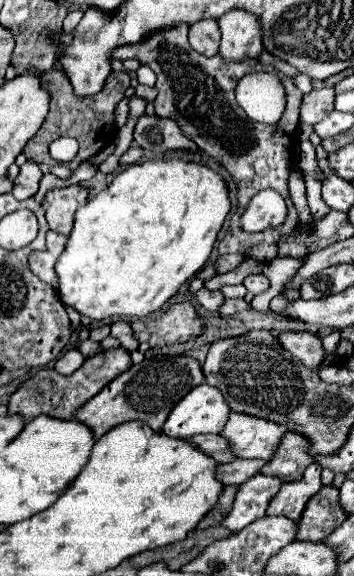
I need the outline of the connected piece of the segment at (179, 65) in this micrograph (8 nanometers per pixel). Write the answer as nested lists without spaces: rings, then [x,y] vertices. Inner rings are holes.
[[[176,25],[168,27],[164,31],[154,31],[152,35],[146,35],[140,43],[116,47],[112,51],[114,59],[138,59],[140,63],[148,65],[158,81],[158,97],[156,97],[156,115],[160,117],[172,117],[178,123],[190,123],[190,125],[180,125],[182,133],[192,139],[202,151],[218,159],[236,179],[238,185],[238,209],[230,217],[230,233],[220,241],[218,253],[246,253],[250,257],[256,257],[260,261],[270,261],[276,257],[276,245],[278,241],[288,235],[296,221],[298,213],[288,197],[288,165],[290,165],[290,149],[294,143],[296,127],[298,127],[298,117],[300,117],[300,103],[302,103],[302,93],[296,89],[290,77],[286,77],[282,71],[278,71],[272,65],[262,65],[258,59],[244,59],[240,63],[224,63],[220,55],[214,57],[204,57],[198,51],[194,51],[188,43],[188,25]],[[250,73],[276,73],[278,79],[282,81],[286,89],[286,111],[276,125],[266,125],[266,123],[252,123],[248,115],[238,107],[236,103],[236,83]],[[262,189],[274,189],[278,191],[286,205],[288,205],[288,215],[286,221],[281,225],[266,229],[258,233],[248,233],[242,229],[240,218],[246,211],[250,199],[262,191]]]

